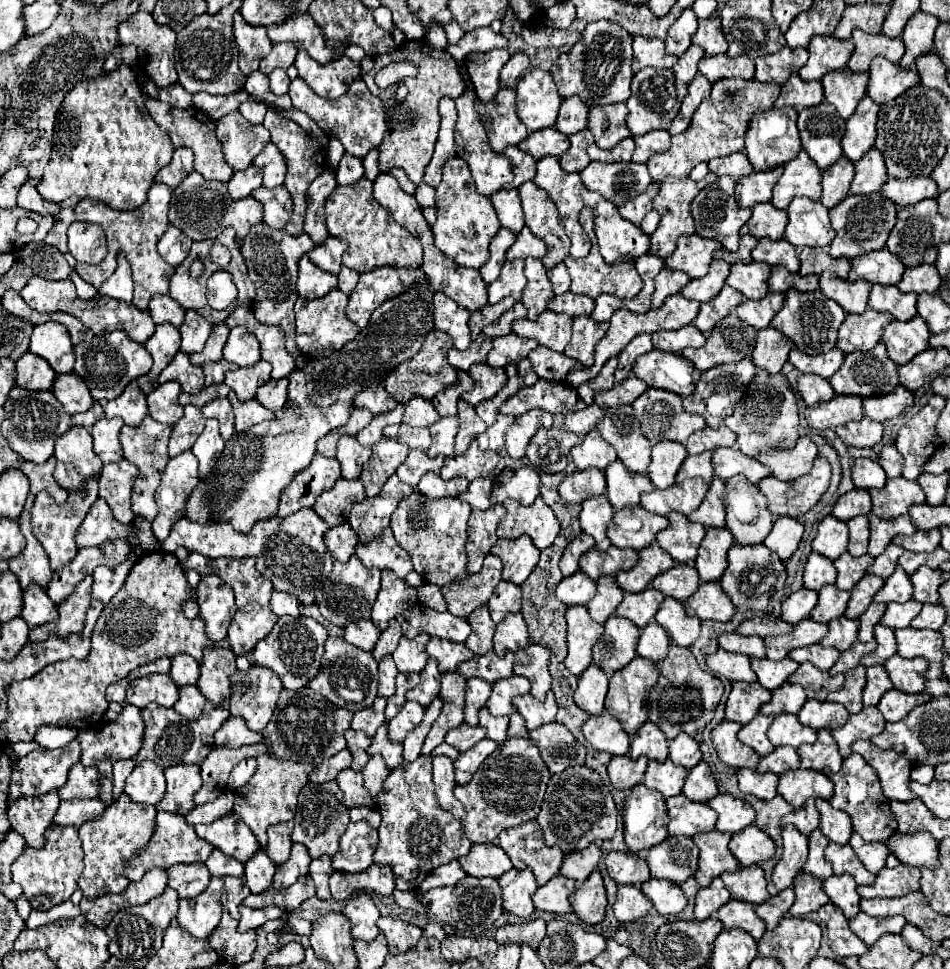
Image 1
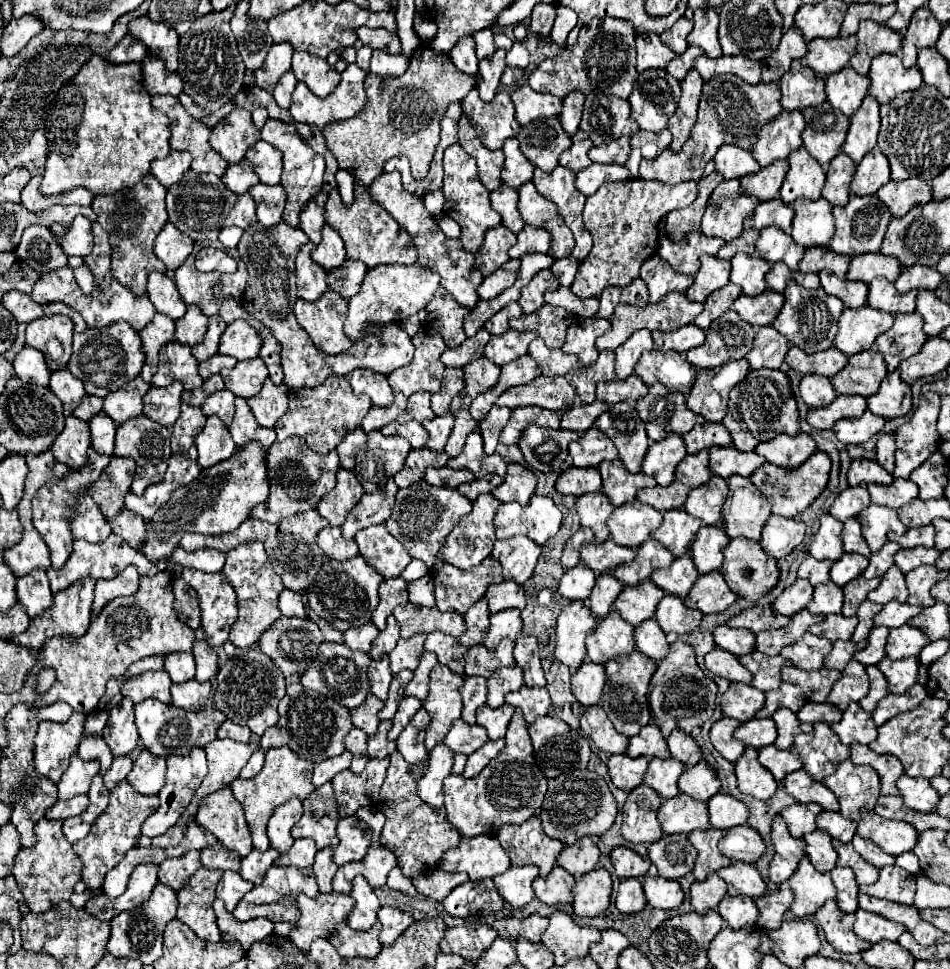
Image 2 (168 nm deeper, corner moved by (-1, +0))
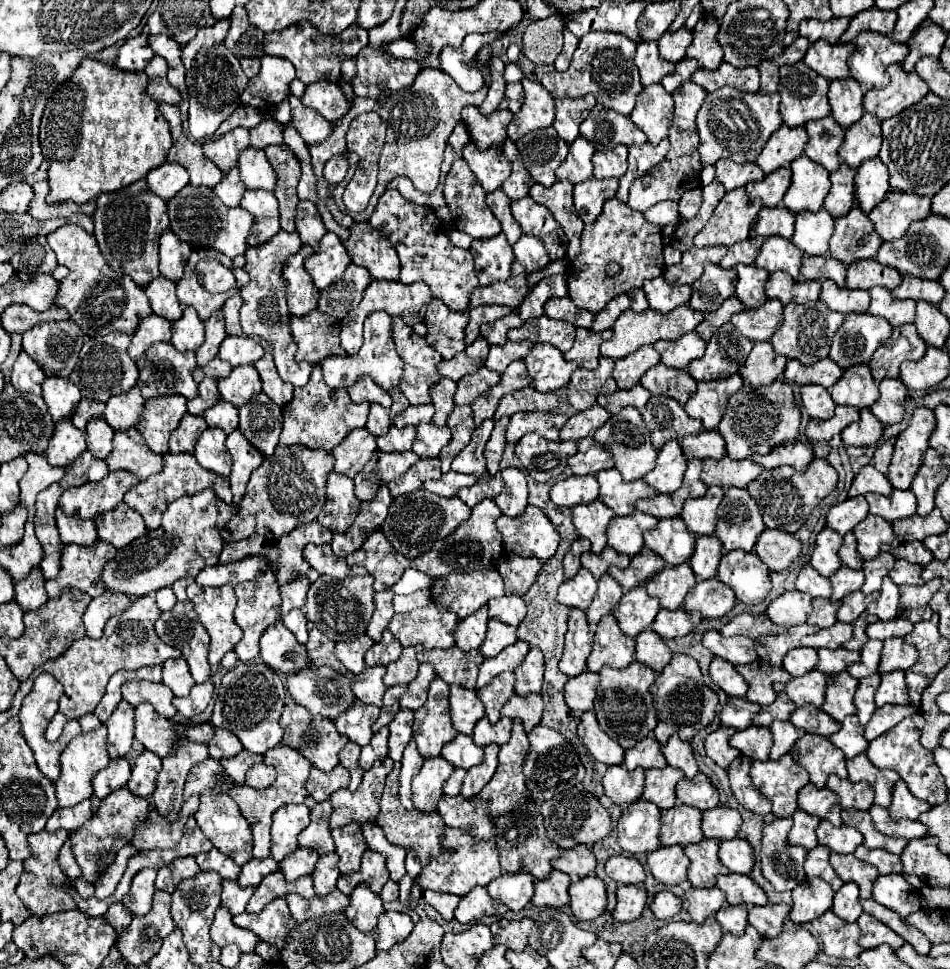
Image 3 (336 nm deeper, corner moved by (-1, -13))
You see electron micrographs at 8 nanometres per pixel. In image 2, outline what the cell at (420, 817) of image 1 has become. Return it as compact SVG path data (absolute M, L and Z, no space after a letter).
M399 751L391 753L391 765L387 769L387 779L379 795L379 811L387 819L381 831L381 843L397 855L399 867L407 877L437 869L443 851L459 845L461 841L461 833L451 827L445 809L437 809L419 801L419 795L415 793L417 779L419 777L415 777L415 769L411 769L411 763L407 763Z

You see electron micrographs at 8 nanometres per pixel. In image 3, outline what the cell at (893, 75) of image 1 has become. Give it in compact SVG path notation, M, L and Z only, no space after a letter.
M899 64L887 66L887 74L891 76L891 82L879 90L869 90L863 100L865 110L881 120L899 114L929 92L927 84L919 78L917 72L907 74Z

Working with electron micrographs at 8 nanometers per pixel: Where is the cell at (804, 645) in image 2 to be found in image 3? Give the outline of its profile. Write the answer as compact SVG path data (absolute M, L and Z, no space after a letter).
M795 648L791 650L785 660L783 660L783 668L793 676L803 676L807 672L811 672L817 666L817 650L815 648Z

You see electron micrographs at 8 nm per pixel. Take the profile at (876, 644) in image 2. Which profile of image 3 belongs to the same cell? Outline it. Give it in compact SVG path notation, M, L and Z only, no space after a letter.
M869 640L861 650L861 660L851 664L847 668L847 672L857 680L867 678L871 674L877 674L879 662L881 662L881 650L883 650L883 640Z

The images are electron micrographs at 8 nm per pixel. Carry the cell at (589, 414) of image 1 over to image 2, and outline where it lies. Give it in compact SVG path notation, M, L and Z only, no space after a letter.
M593 401L589 405L581 405L581 407L571 407L567 411L563 411L561 415L561 429L571 429L571 431L587 431L595 419L605 413L609 407L603 401Z

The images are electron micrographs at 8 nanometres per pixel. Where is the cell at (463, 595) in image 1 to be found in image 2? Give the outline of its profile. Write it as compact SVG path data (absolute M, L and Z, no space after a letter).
M487 557L481 565L469 571L461 571L449 563L441 565L435 573L435 599L441 611L455 609L461 615L475 605L491 583L501 583L501 565L493 557Z

